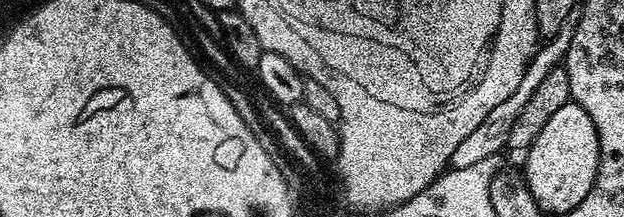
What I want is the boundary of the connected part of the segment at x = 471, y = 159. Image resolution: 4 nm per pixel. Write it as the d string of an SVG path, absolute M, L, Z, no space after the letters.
M573 18L564 21L564 25L560 25L560 30L555 35L549 36L539 46L528 65L528 69L524 69L524 77L521 79L520 85L516 85L516 89L510 96L505 101L500 101L500 105L496 105L496 109L492 109L492 113L488 113L488 117L484 117L484 121L480 121L480 125L476 125L476 129L472 129L472 133L457 146L450 159L449 166L451 168L463 169L467 168L468 165L477 165L480 161L488 161L501 156L501 151L507 150L508 133L512 131L512 124L520 115L520 109L524 109L524 105L528 105L528 97L532 97L532 93L536 93L536 88L544 81L544 77L548 77L548 73L552 73L552 69L559 67L565 60L568 45L572 45L574 25L575 20Z

